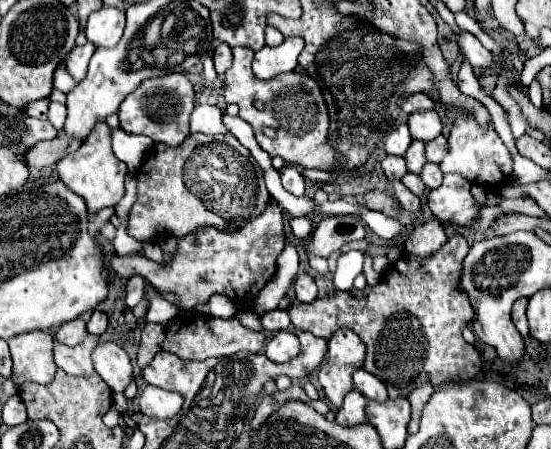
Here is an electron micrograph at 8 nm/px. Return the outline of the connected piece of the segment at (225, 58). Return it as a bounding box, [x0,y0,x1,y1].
[214,43,232,75]

